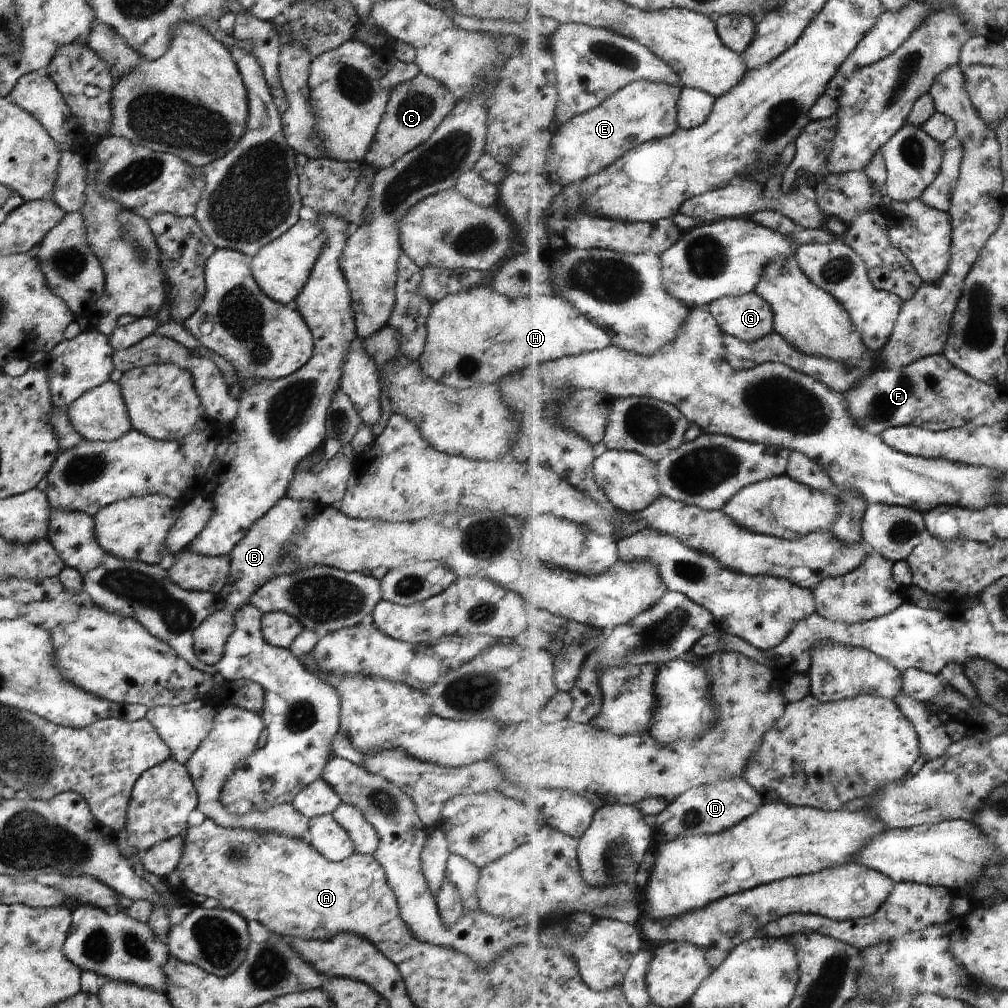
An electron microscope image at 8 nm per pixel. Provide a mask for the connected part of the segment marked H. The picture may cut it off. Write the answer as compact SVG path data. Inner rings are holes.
M472 286L438 300L431 305L426 319L427 335L418 364L422 374L455 389L467 389L477 384L497 383L503 377L522 372L532 366L542 366L563 357L600 351L613 345L615 336L604 327L576 312L573 304L560 295L541 295L508 299L484 286Z

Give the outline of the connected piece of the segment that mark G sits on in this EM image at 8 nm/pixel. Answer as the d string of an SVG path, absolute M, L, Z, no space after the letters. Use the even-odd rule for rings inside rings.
M756 292L719 299L710 305L709 312L726 335L748 343L760 341L776 331L773 307Z

